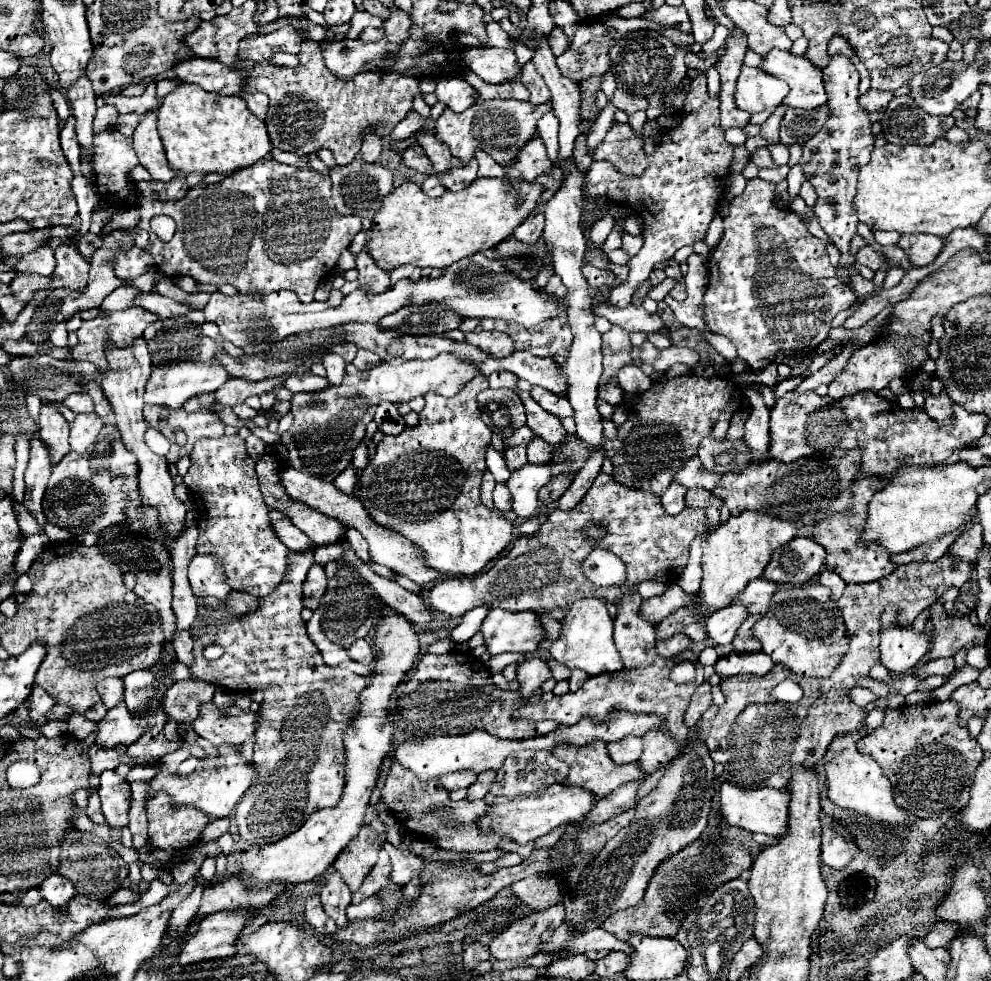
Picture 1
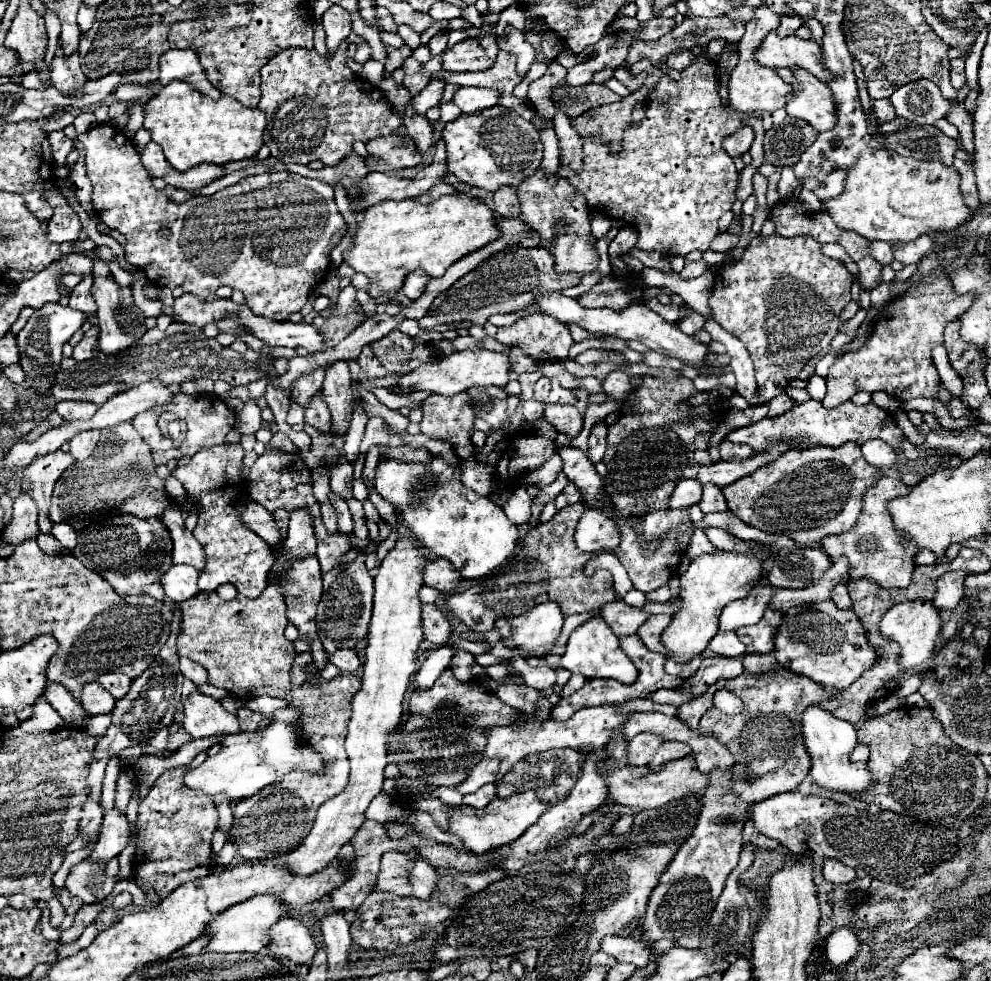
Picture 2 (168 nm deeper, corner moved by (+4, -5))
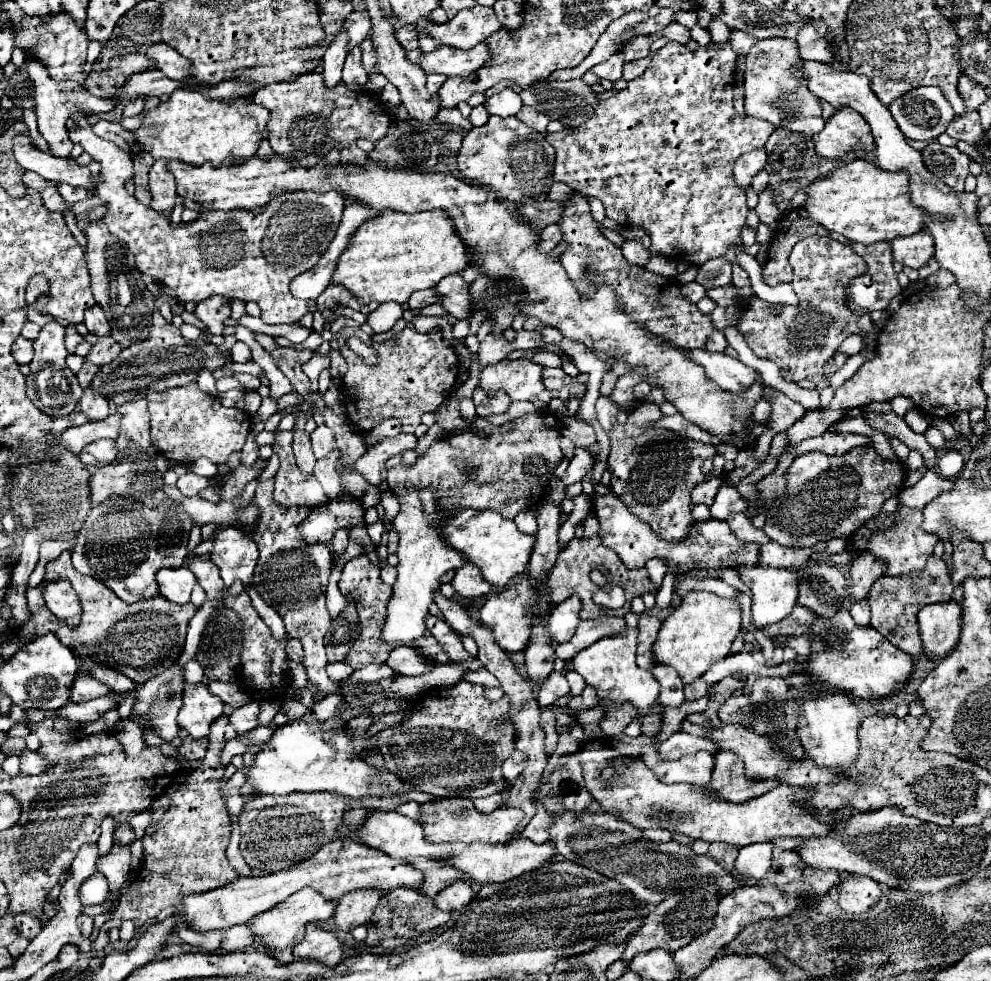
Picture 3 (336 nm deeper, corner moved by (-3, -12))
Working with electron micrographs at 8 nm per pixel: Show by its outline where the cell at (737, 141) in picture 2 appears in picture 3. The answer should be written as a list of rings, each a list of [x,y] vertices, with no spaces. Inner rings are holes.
[[[756,149],[756,151],[742,155],[734,165],[736,185],[742,189],[748,189],[752,185],[752,177],[756,173],[760,173],[764,167],[766,167],[766,151],[764,149]]]

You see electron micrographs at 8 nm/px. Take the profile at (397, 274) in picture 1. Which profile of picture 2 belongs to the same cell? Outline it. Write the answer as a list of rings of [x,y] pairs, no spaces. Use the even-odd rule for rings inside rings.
[[[413,270],[411,274],[407,274],[405,278],[405,284],[401,288],[401,292],[407,296],[407,298],[419,298],[425,290],[425,284],[427,284],[429,276],[423,272],[423,270]]]

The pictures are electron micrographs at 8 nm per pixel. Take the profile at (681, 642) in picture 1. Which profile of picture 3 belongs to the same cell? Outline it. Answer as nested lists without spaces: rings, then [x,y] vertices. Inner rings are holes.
[[[696,679],[692,685],[686,685],[686,699],[688,701],[696,701],[700,697],[704,697],[708,693],[708,685],[704,683],[704,679]]]

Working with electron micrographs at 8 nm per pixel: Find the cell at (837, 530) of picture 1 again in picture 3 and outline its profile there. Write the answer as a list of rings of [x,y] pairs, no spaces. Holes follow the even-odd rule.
[[[898,507],[894,513],[884,515],[880,513],[878,517],[872,517],[862,525],[848,541],[854,547],[860,547],[862,551],[874,553],[878,559],[882,559],[888,565],[886,575],[910,575],[912,571],[918,571],[926,565],[926,559],[932,555],[934,545],[938,543],[938,537],[932,533],[922,531],[922,511],[910,509],[910,507]]]

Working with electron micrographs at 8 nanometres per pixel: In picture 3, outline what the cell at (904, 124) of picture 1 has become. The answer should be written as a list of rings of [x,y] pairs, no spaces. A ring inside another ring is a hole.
[[[934,141],[922,151],[922,157],[926,169],[930,169],[930,173],[934,173],[942,183],[952,187],[954,191],[964,191],[964,181],[970,173],[968,155],[960,153],[956,147],[944,147]]]

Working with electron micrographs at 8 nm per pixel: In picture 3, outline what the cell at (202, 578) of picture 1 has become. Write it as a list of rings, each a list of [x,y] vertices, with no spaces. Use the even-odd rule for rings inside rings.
[[[188,567],[160,569],[156,573],[156,581],[158,581],[160,595],[178,605],[184,605],[190,601],[190,591],[198,583],[198,579]]]

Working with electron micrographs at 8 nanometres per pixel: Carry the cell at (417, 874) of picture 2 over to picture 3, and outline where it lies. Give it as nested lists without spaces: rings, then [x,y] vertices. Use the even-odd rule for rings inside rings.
[[[456,881],[436,895],[436,907],[442,911],[462,911],[474,899],[474,891],[468,881]]]

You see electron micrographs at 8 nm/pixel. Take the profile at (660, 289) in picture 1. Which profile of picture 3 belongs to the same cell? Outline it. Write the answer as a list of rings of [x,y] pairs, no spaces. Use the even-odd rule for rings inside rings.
[[[724,257],[712,259],[698,267],[696,281],[702,287],[718,287],[718,285],[730,285],[732,283],[732,263]]]

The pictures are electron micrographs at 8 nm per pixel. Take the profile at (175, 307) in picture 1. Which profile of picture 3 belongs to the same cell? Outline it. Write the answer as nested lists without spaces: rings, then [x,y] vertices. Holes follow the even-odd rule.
[[[210,297],[198,303],[194,315],[208,325],[212,335],[220,336],[224,329],[224,319],[231,316],[230,301],[224,297]]]

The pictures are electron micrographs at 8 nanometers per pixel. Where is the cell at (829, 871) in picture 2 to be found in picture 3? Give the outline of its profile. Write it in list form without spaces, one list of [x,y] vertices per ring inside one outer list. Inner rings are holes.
[[[846,875],[840,885],[840,907],[846,913],[866,913],[882,897],[878,883],[870,877]]]

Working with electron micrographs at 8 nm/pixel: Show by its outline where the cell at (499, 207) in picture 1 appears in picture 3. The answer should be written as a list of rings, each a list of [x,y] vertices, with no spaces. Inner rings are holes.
[[[440,209],[434,211],[422,211],[422,213],[402,213],[402,211],[382,211],[370,221],[364,221],[356,233],[350,237],[348,249],[338,257],[336,271],[332,275],[334,285],[344,285],[354,297],[362,299],[364,305],[370,301],[386,303],[396,301],[400,305],[408,303],[410,295],[414,291],[422,291],[428,287],[438,285],[440,279],[452,273],[462,273],[468,265],[466,245],[460,241],[458,233],[454,233],[452,219],[446,213],[440,213]]]

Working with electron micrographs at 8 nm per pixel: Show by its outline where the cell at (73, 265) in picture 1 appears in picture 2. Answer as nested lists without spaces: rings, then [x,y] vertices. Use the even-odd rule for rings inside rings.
[[[91,274],[83,276],[83,280],[73,288],[73,292],[69,296],[69,306],[73,310],[81,310],[81,312],[85,312],[89,316],[95,316],[97,306],[95,306],[95,300],[91,296],[91,286],[93,286]]]

